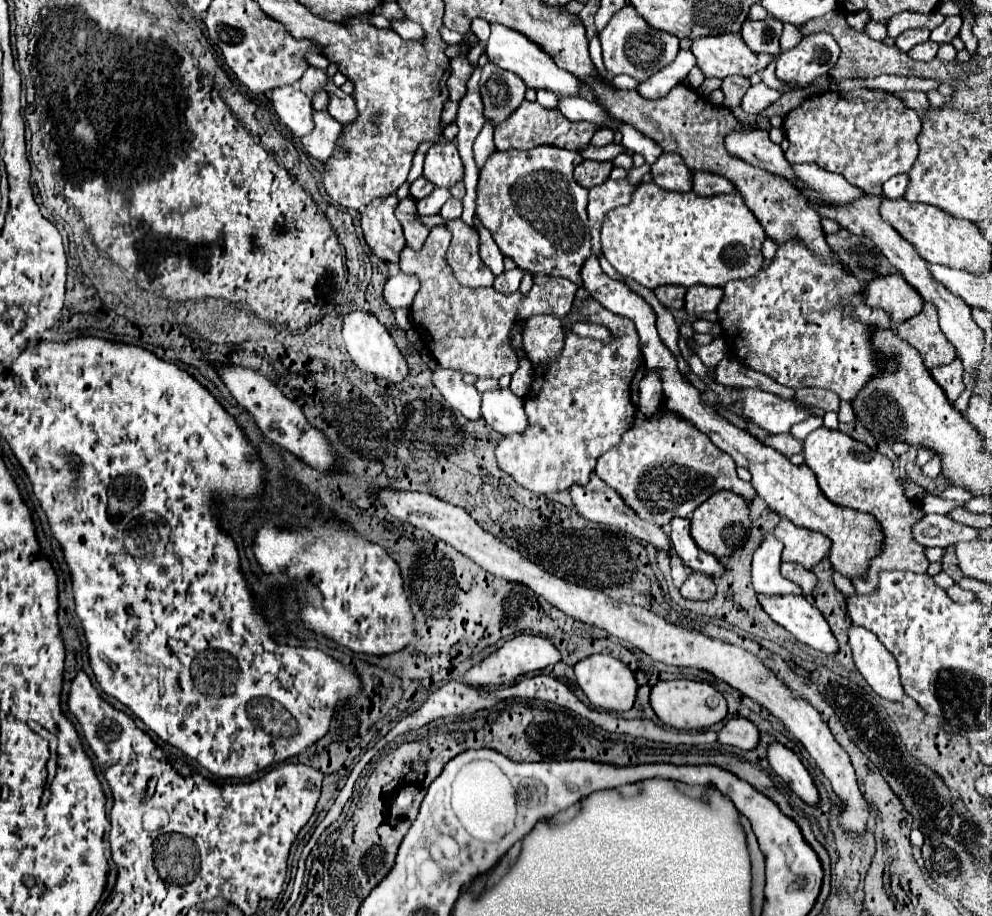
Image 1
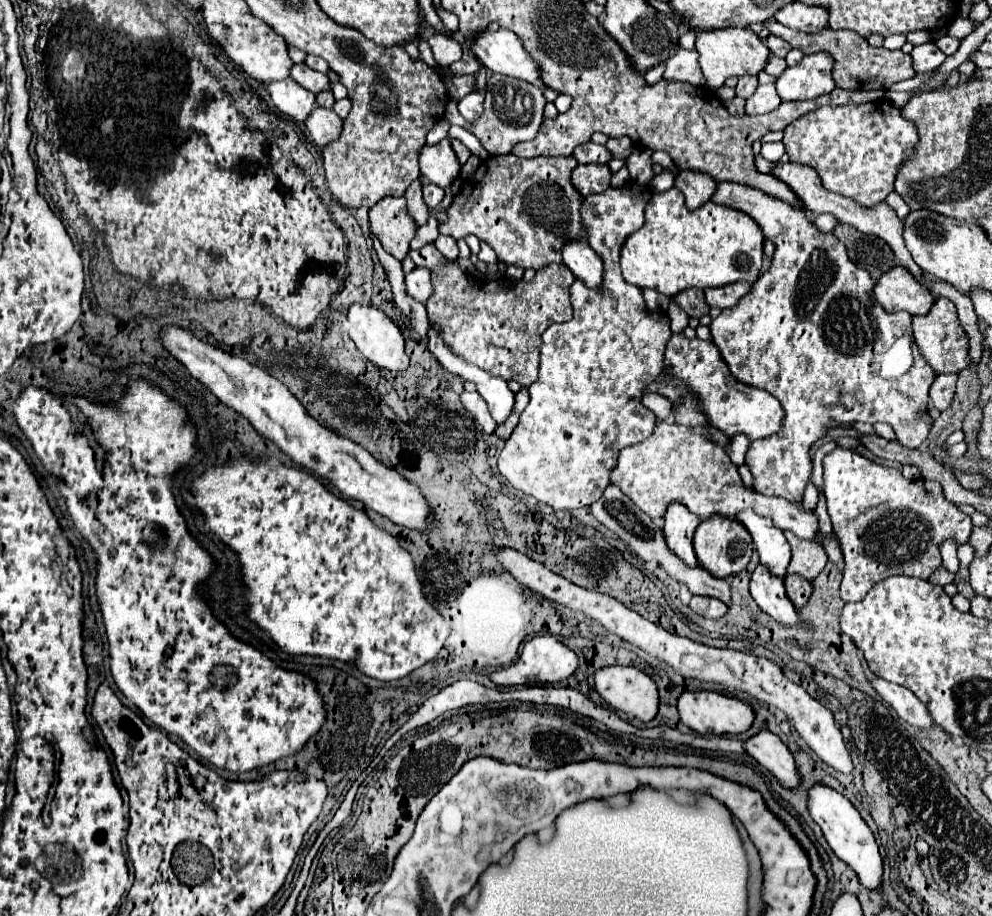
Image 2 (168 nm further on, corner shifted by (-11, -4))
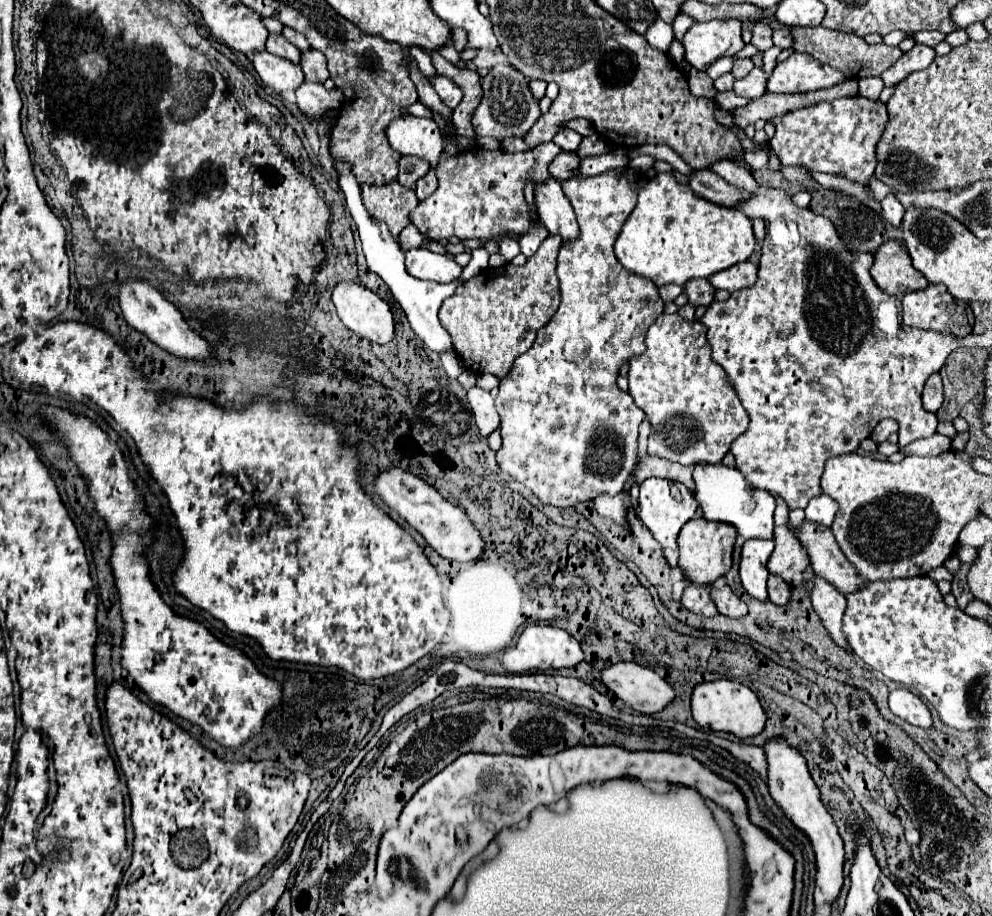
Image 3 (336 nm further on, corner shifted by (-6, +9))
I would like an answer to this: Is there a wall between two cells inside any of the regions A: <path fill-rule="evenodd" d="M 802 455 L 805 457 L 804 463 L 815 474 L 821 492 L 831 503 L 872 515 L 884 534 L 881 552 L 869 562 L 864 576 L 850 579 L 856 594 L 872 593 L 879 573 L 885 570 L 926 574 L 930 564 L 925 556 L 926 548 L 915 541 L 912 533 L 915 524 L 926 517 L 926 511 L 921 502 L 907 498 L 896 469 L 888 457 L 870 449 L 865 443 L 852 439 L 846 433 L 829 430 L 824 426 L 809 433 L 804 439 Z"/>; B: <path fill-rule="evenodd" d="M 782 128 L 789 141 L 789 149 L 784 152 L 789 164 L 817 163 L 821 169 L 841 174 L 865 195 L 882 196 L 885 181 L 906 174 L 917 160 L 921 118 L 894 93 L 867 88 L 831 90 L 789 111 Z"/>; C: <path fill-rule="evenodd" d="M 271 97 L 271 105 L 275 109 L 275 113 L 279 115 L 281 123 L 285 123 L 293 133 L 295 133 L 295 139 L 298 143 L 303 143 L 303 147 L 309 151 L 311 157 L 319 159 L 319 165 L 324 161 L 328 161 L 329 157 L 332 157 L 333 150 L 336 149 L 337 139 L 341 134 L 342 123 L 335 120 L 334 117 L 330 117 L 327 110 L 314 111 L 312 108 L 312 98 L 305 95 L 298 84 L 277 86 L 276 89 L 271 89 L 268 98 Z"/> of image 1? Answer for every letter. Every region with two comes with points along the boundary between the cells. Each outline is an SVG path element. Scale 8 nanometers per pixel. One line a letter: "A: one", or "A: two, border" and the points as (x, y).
A: one
B: one
C: two, border (314, 111), (312, 113), (312, 130), (298, 140)

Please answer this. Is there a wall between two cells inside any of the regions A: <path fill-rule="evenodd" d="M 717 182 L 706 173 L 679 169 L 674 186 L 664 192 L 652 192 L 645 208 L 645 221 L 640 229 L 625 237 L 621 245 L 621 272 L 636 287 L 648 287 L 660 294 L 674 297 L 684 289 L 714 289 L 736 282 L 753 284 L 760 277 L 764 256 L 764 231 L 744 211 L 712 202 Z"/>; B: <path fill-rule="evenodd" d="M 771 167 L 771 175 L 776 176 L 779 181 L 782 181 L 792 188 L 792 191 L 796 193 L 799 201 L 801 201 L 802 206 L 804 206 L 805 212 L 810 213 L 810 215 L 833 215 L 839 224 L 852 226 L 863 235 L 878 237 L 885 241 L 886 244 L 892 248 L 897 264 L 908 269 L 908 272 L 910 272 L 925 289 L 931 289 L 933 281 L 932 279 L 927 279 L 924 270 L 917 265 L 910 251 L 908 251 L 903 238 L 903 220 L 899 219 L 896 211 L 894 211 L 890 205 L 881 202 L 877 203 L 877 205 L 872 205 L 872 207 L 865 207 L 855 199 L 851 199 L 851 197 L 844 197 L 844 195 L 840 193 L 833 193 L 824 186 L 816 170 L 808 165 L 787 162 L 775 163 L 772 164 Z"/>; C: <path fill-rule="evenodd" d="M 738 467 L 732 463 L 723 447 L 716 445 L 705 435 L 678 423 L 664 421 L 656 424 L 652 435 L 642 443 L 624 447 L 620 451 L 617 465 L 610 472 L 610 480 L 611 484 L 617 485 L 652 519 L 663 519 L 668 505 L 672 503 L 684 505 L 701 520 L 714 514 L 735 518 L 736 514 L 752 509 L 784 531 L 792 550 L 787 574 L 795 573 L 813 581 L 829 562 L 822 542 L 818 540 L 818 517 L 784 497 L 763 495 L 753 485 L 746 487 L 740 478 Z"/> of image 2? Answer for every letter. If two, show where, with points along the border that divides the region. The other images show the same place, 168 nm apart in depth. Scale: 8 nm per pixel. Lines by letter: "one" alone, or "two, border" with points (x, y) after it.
A: two, border (672, 186), (682, 194), (684, 203), (691, 209), (710, 200)
B: one
C: two, border (784, 531), (791, 530), (800, 537), (817, 540)

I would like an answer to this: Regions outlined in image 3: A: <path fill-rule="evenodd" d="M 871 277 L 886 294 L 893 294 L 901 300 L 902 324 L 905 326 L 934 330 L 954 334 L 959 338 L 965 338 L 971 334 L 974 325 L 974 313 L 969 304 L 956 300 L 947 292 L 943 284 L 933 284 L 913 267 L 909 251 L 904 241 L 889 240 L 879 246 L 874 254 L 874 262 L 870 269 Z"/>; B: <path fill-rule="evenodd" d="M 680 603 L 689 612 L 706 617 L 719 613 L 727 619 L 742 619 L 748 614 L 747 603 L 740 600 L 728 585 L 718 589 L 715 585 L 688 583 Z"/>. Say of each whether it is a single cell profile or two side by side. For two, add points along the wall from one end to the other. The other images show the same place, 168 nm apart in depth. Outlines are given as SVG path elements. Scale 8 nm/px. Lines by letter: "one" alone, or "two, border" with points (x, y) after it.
A: two, border (929, 283), (920, 289), (905, 291), (900, 299)
B: two, border (708, 585), (707, 587), (711, 592), (716, 612)

